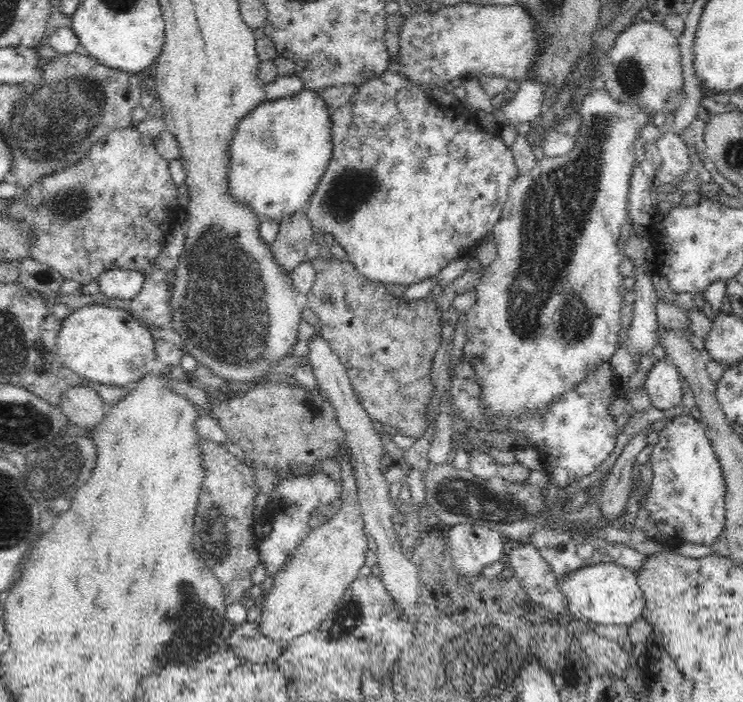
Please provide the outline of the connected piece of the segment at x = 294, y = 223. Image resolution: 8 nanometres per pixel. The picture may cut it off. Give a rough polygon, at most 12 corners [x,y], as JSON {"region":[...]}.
{"region":[[306,207],[282,220],[270,255],[282,272],[306,261],[314,231]]}

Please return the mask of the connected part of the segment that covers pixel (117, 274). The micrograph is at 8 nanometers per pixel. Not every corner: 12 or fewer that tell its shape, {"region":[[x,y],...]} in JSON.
{"region":[[108,269],[97,278],[107,298],[128,300],[143,289],[140,270]]}

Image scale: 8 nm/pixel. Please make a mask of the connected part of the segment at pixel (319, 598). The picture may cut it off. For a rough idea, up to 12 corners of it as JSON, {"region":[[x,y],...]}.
{"region":[[350,498],[273,576],[260,631],[317,630],[358,578],[368,547]]}

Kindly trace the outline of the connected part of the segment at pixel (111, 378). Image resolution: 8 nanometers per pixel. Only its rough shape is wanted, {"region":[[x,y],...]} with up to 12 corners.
{"region":[[93,303],[61,321],[61,361],[102,385],[163,370],[140,316]]}

